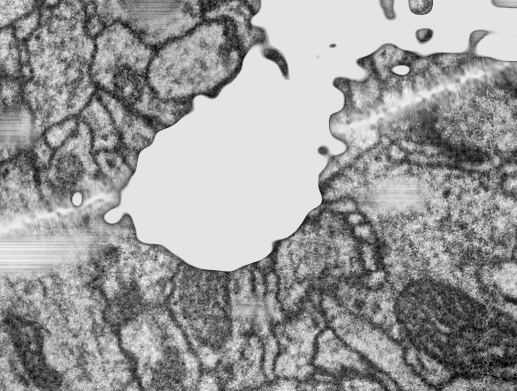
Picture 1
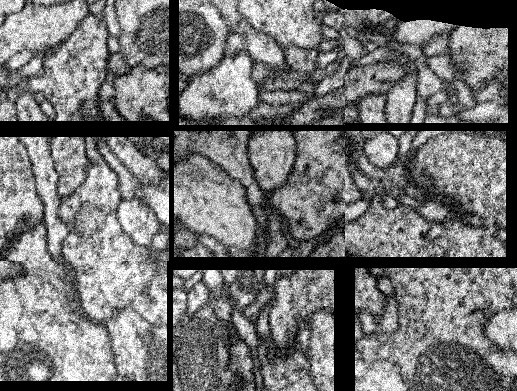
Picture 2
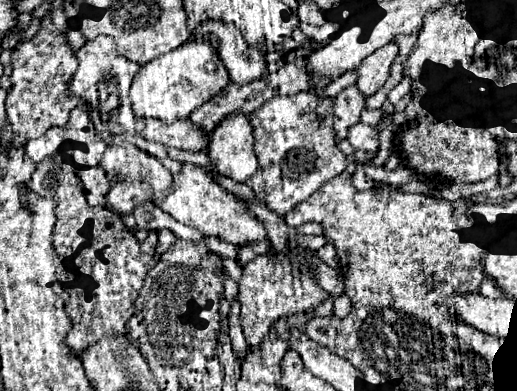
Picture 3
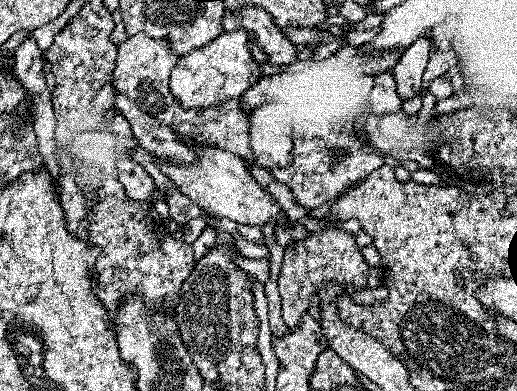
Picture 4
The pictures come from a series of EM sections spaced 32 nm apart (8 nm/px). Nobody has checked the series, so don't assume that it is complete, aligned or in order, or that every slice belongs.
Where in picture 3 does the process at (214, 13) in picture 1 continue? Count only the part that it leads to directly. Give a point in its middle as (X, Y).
(246, 64)

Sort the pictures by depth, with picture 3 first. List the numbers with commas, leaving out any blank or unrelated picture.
3, 1, 4, 2

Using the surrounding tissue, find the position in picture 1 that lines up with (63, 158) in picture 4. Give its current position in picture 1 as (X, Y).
(41, 150)

